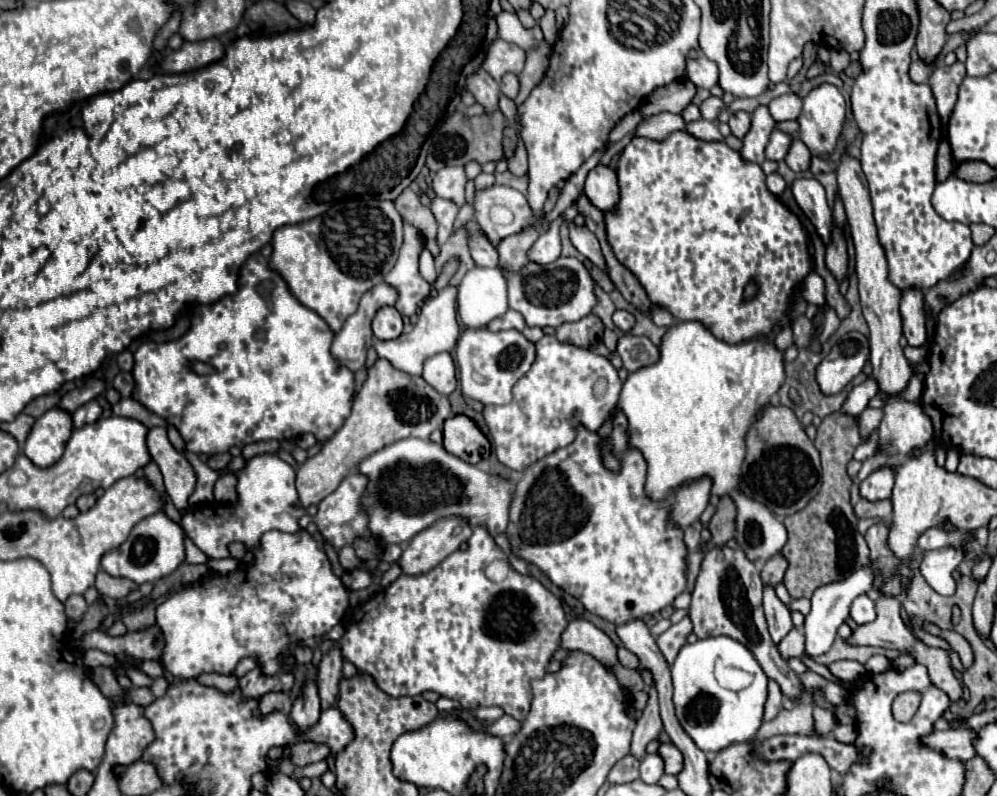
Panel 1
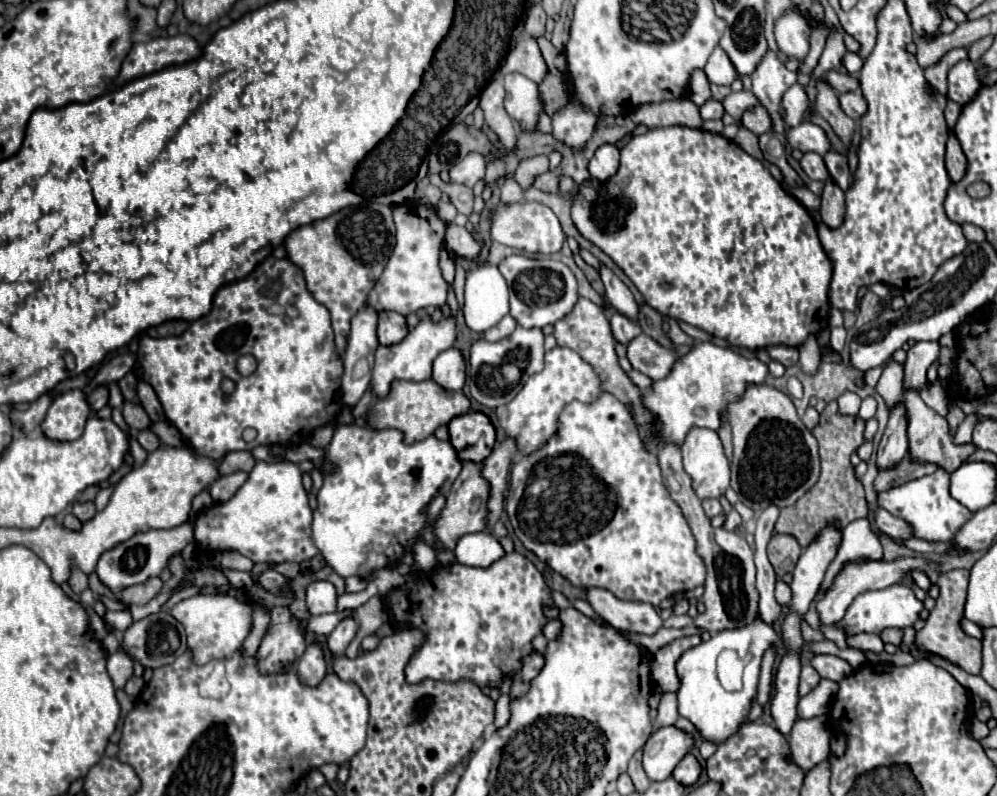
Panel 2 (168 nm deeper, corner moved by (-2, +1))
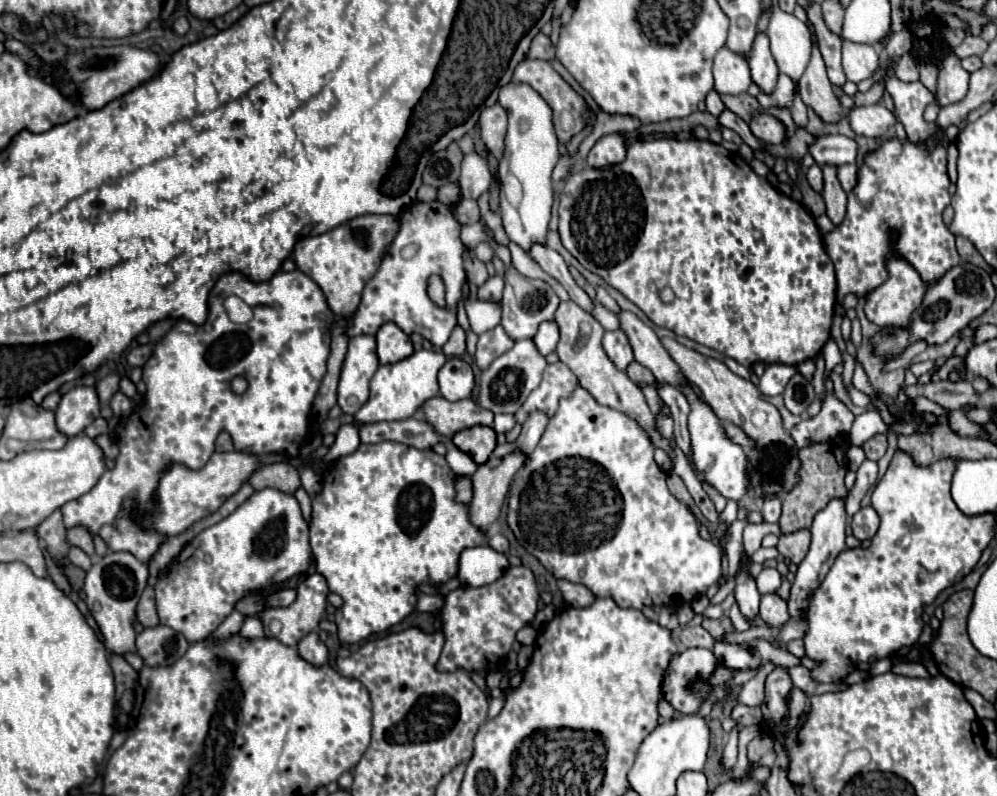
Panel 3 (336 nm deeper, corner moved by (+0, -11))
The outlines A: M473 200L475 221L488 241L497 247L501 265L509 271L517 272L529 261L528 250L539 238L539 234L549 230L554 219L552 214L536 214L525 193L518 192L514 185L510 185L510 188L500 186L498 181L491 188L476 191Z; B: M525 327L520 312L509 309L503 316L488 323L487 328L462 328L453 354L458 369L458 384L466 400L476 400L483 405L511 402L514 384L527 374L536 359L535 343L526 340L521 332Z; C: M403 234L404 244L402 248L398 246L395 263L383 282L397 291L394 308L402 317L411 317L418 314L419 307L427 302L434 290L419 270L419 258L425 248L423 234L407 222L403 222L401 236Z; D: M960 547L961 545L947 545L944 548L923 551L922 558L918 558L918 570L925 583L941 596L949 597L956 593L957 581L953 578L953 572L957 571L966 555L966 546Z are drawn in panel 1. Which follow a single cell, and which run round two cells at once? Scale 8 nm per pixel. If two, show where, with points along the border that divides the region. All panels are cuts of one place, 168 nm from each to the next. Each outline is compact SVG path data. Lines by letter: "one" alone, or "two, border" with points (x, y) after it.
A: two, border (539, 233), (532, 229), (527, 229), (520, 234), (508, 235), (496, 246)
B: two, border (487, 328), (491, 331), (510, 328), (520, 331)
C: one
D: one

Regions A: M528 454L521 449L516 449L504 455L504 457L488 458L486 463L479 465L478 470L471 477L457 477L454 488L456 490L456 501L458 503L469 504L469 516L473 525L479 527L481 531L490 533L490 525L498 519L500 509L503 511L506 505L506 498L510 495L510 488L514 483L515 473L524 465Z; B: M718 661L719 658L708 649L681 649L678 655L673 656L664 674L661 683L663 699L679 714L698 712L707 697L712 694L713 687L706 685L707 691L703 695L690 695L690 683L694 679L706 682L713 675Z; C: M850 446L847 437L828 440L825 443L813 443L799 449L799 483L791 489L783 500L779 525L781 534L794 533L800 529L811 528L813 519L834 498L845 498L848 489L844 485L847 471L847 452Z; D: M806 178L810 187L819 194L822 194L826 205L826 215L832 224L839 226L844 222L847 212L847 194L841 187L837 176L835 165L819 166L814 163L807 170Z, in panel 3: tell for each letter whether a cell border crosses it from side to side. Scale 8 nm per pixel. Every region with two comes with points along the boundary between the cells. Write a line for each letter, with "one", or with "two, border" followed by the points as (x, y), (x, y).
A: two, border (471, 477), (472, 498), (470, 503)
B: one
C: one
D: two, border (821, 166), (822, 180), (822, 193)

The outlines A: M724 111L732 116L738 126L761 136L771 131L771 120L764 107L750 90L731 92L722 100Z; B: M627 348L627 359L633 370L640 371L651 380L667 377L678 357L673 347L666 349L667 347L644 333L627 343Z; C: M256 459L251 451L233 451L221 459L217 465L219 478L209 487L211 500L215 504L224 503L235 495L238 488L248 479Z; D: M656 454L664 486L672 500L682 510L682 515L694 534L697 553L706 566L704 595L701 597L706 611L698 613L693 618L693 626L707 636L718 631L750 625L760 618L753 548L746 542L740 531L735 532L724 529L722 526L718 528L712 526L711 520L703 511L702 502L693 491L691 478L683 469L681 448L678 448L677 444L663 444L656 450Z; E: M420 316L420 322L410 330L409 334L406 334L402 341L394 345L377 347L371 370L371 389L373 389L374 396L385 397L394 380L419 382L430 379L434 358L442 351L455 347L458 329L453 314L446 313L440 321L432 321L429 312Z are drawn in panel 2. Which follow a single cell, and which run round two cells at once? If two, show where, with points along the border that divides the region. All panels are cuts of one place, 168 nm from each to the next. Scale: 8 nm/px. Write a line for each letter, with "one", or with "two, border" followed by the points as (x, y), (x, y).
A: two, border (757, 104), (750, 106), (740, 116), (741, 125)
B: one
C: two, border (247, 474), (243, 470), (235, 470), (219, 476)
D: one
E: one

